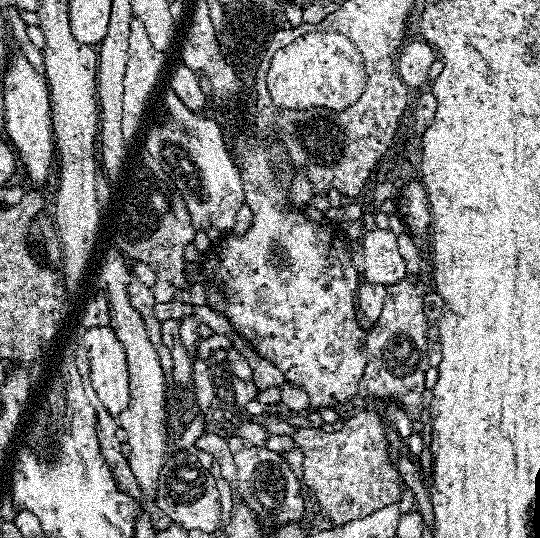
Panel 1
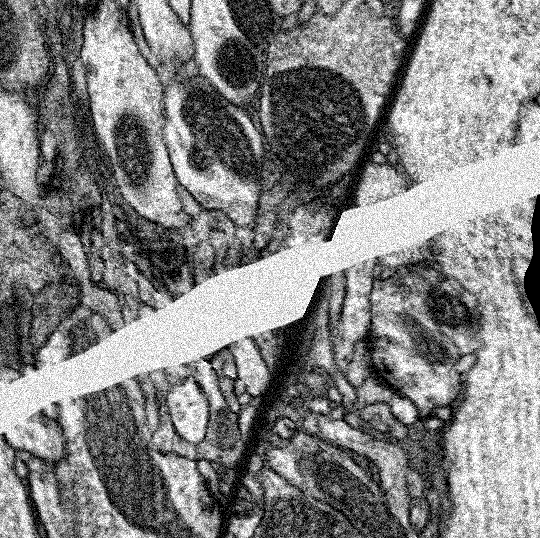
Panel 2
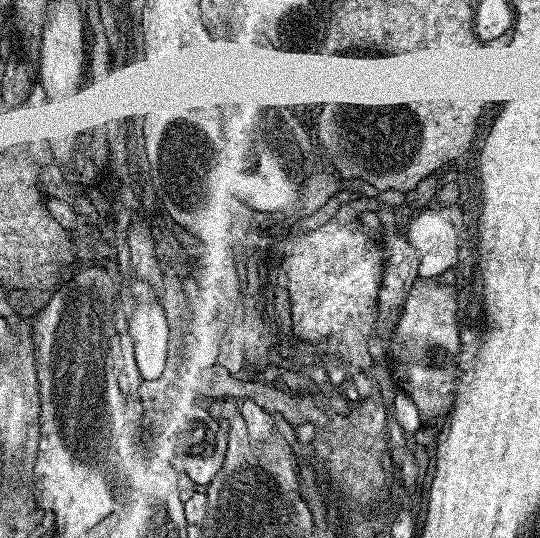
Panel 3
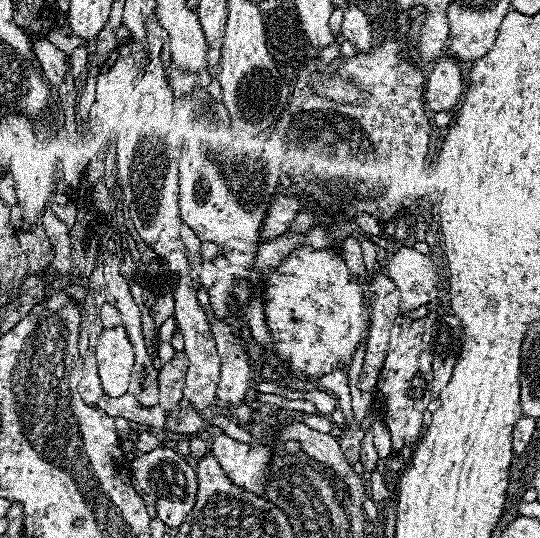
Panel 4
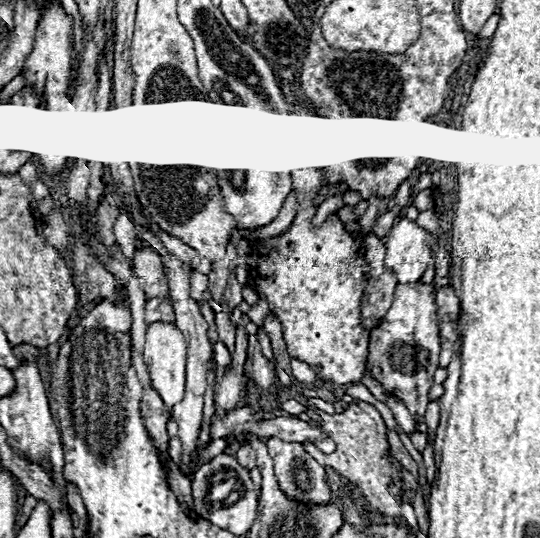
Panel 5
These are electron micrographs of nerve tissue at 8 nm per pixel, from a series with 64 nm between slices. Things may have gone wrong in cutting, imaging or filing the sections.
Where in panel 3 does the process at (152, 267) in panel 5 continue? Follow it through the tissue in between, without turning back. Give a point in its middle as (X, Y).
(144, 261)

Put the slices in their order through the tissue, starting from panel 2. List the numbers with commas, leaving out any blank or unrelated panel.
2, 4, 3, 5, 1

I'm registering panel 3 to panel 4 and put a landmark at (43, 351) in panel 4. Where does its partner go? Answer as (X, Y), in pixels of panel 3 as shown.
(80, 328)

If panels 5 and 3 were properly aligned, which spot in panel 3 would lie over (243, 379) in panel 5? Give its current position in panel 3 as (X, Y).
(225, 342)

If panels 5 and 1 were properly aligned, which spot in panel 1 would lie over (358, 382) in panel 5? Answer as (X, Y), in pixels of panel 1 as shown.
(357, 392)

